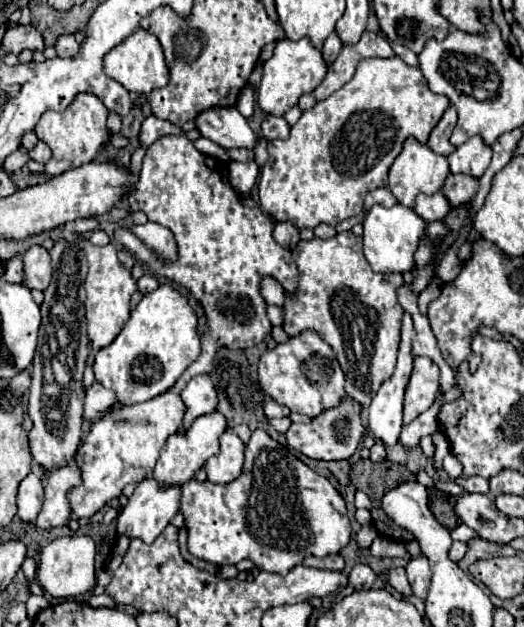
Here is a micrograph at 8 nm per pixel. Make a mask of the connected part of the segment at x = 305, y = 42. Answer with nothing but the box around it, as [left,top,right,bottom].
[257,39,327,117]

